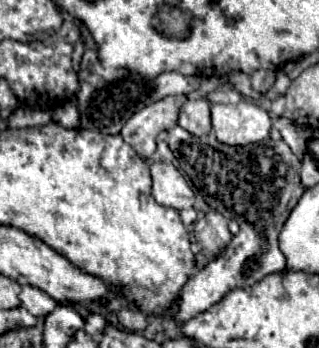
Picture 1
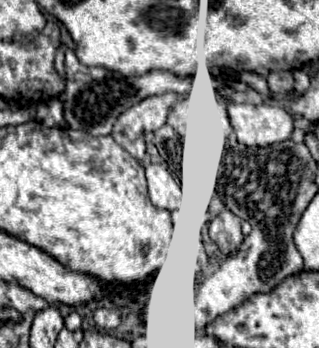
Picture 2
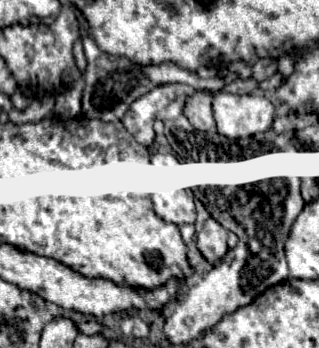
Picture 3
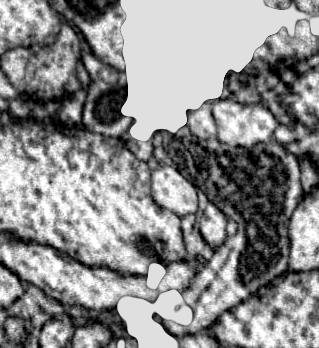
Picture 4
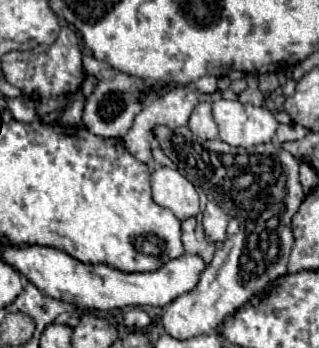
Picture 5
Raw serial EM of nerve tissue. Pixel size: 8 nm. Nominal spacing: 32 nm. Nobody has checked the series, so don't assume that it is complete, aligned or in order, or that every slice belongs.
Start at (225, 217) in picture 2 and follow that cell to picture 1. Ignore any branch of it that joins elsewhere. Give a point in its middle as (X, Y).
(212, 233)

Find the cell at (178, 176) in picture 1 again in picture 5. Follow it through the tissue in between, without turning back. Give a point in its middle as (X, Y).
(171, 189)

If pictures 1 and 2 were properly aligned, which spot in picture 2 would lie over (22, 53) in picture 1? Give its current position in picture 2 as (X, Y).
(6, 52)

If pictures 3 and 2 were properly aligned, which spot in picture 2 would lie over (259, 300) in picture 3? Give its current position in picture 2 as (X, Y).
(279, 292)

